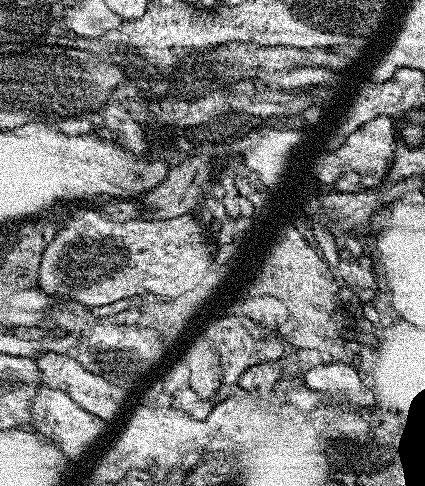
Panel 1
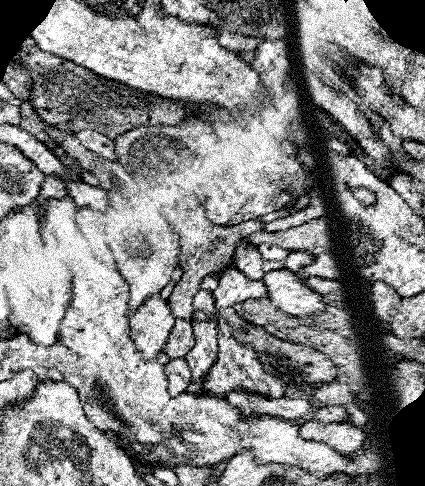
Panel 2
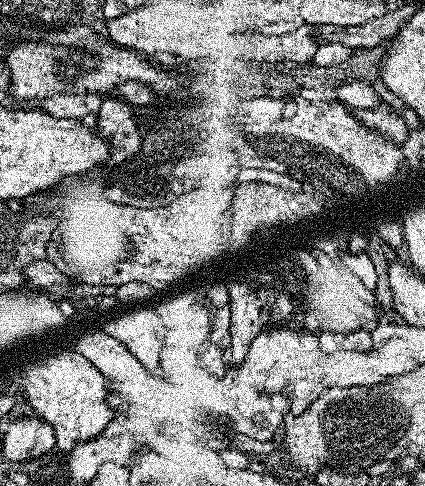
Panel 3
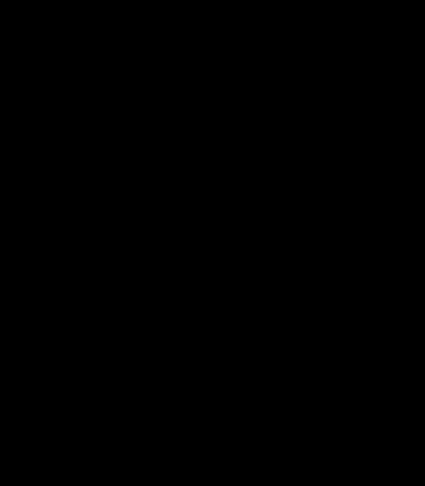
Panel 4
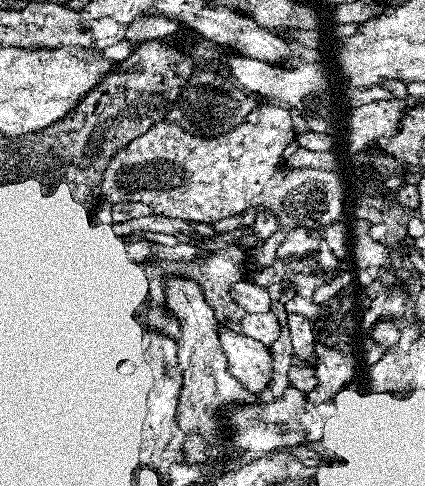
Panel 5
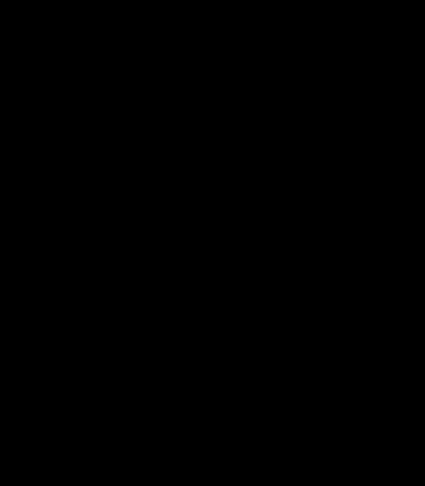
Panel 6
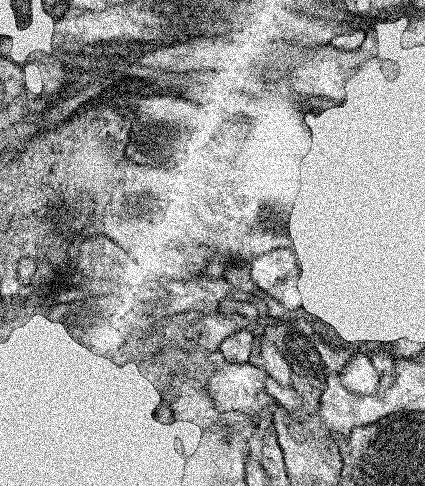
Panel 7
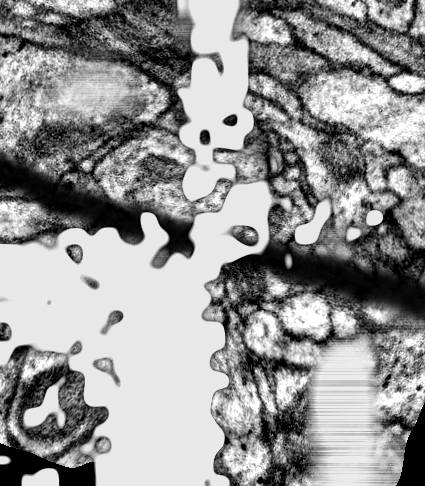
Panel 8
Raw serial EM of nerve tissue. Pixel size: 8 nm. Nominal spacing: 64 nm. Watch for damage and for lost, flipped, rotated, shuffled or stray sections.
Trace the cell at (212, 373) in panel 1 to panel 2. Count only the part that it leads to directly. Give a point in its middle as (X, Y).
(205, 353)

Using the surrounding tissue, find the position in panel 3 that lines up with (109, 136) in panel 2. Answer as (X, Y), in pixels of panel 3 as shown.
(41, 256)

